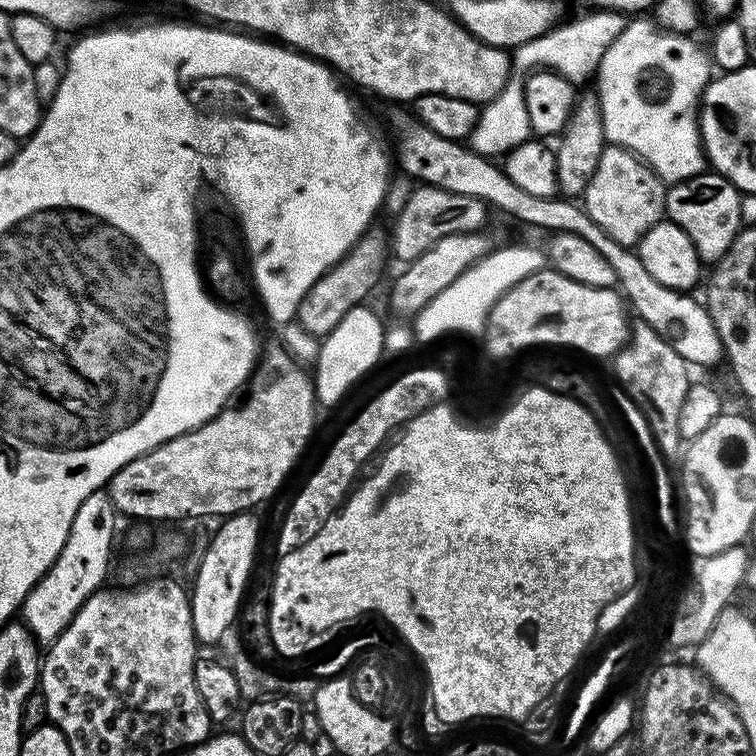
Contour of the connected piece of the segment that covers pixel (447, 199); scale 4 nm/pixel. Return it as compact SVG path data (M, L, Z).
M420 186L415 189L412 197L402 207L402 212L395 217L396 229L390 232L390 248L403 262L411 262L419 258L428 248L442 239L443 236L456 233L475 233L484 220L486 205L483 200L472 196L463 196L447 192L441 188Z

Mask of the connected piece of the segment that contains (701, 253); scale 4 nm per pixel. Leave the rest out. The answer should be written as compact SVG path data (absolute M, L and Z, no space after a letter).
M715 170L699 172L694 178L680 180L664 193L664 210L667 219L686 230L686 238L694 244L698 258L711 266L720 260L734 242L742 227L740 189Z

